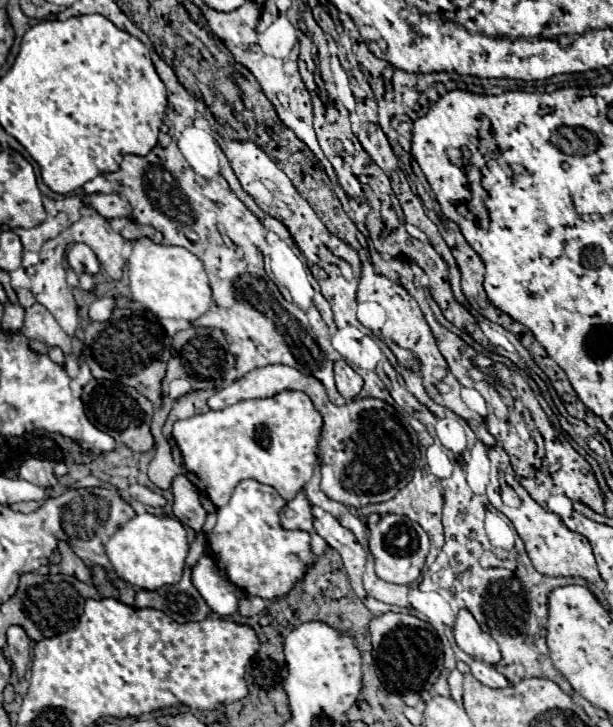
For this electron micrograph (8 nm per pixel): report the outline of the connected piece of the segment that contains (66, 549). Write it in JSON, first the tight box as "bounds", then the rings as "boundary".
{"bounds":[50,542,90,582],"boundary":[[[58,542],[58,550],[62,554],[62,560],[60,560],[60,564],[50,564],[50,572],[70,574],[70,576],[76,576],[78,580],[86,582],[90,578],[88,566],[72,552],[72,548],[66,542]]]}

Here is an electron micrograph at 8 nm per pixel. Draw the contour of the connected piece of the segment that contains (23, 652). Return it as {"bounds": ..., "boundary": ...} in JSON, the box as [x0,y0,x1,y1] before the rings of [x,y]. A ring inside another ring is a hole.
{"bounds":[8,626,30,678],"boundary":[[[10,626],[8,628],[8,652],[10,652],[10,660],[12,666],[16,668],[18,676],[22,678],[24,672],[28,670],[30,664],[30,638],[24,632],[24,628],[20,626]]]}

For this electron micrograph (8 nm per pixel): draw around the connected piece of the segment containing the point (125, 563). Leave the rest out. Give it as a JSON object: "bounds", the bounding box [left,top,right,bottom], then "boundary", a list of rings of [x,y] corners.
{"bounds":[106,512,188,590],"boundary":[[[146,512],[132,518],[108,540],[106,554],[122,580],[142,590],[156,590],[160,586],[180,582],[188,548],[188,532],[178,518],[166,514],[156,516]]]}

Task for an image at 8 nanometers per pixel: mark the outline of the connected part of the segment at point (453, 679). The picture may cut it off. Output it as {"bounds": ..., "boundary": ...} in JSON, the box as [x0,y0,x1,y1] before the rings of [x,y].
{"bounds":[448,670,462,704],"boundary":[[[452,670],[448,676],[448,684],[450,684],[450,696],[462,704],[462,674],[458,670]]]}

